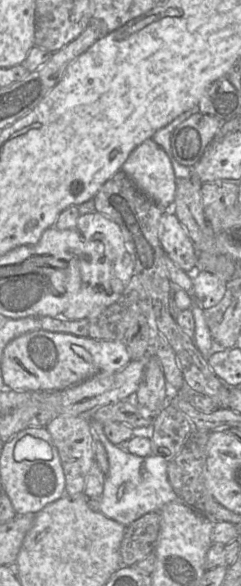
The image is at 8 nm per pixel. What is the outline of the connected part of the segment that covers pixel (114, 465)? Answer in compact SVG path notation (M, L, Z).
M89 419L89 424L93 439L102 443L108 456L109 468L100 497L100 512L104 516L128 526L149 512L160 511L170 502L183 502L168 481L168 462L164 458L152 454L146 457L131 454L108 440L101 423Z

